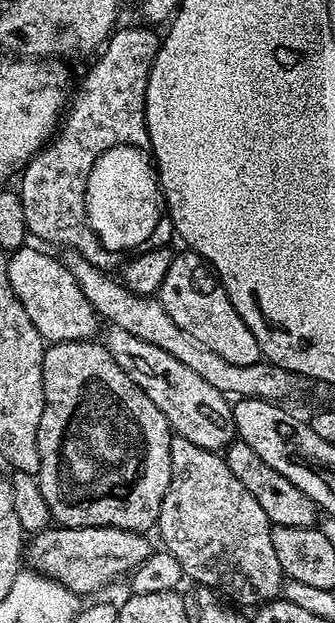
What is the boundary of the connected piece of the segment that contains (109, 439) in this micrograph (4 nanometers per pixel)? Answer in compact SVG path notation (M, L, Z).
M87 339L46 346L43 357L43 397L45 404L43 417L39 417L39 469L36 481L52 518L63 527L114 527L138 533L152 532L157 525L167 485L171 485L171 441L174 436L167 417L159 413L155 401L151 401L151 397L147 397L147 393L143 393L143 389L139 389L139 385L135 385L135 381L131 381L131 377L127 377L127 373L123 373L119 365L115 365L115 357L111 357L104 342Z

